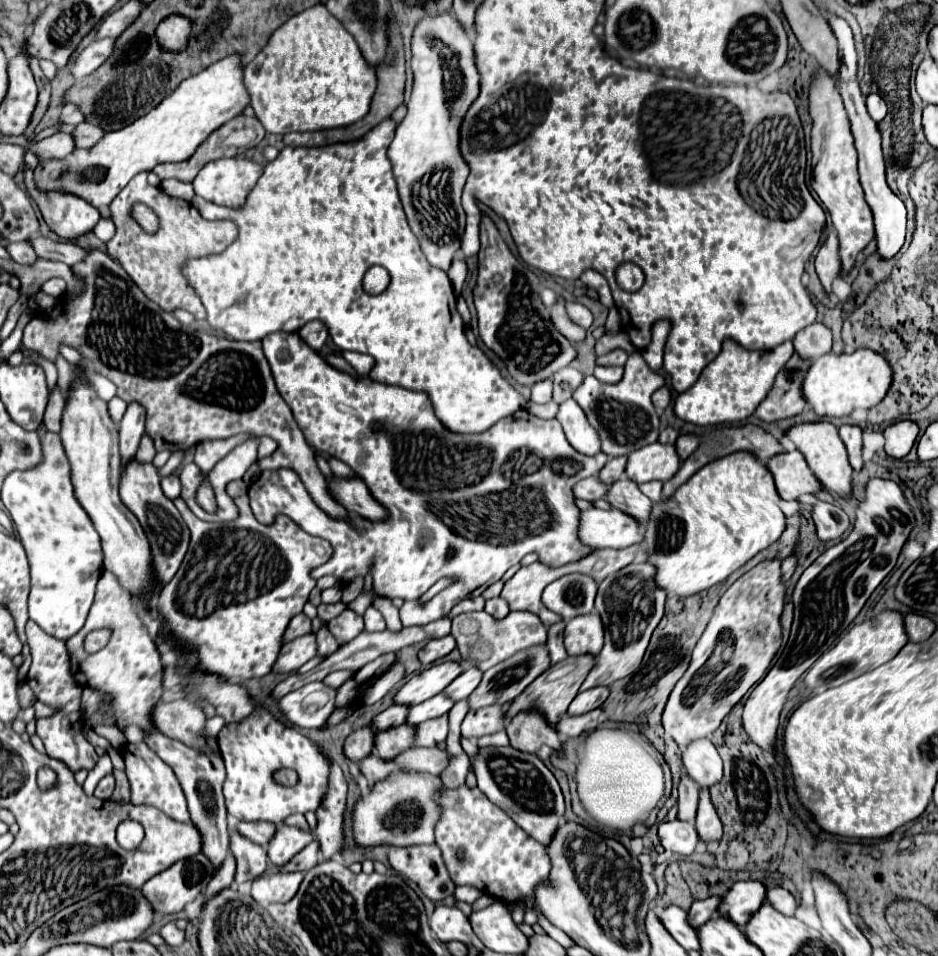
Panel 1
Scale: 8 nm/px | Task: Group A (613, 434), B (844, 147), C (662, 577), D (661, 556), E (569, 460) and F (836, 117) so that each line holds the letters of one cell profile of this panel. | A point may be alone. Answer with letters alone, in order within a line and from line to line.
A
B F
C D
E

